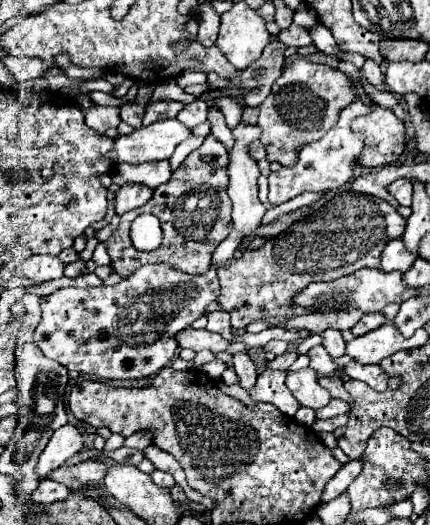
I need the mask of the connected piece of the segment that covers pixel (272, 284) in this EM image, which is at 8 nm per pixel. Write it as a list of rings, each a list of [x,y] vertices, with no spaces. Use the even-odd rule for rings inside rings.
[[[353,191],[337,193],[337,195],[329,197],[315,213],[293,223],[287,231],[283,231],[275,239],[269,239],[265,245],[261,245],[255,251],[243,253],[241,259],[233,259],[227,267],[217,269],[217,275],[221,281],[221,295],[217,297],[217,301],[213,301],[207,307],[207,313],[219,311],[219,309],[227,311],[231,315],[231,325],[235,329],[245,329],[245,325],[259,321],[259,319],[267,319],[267,317],[293,317],[293,315],[309,313],[307,309],[301,309],[297,313],[297,305],[293,303],[293,297],[307,283],[333,281],[337,277],[349,275],[363,267],[379,267],[379,255],[381,255],[383,247],[391,239],[403,237],[403,231],[405,231],[405,219],[387,201],[377,199],[373,195],[353,193]],[[323,245],[337,245],[337,251],[321,251]],[[307,261],[313,261],[313,267],[307,267]]]

